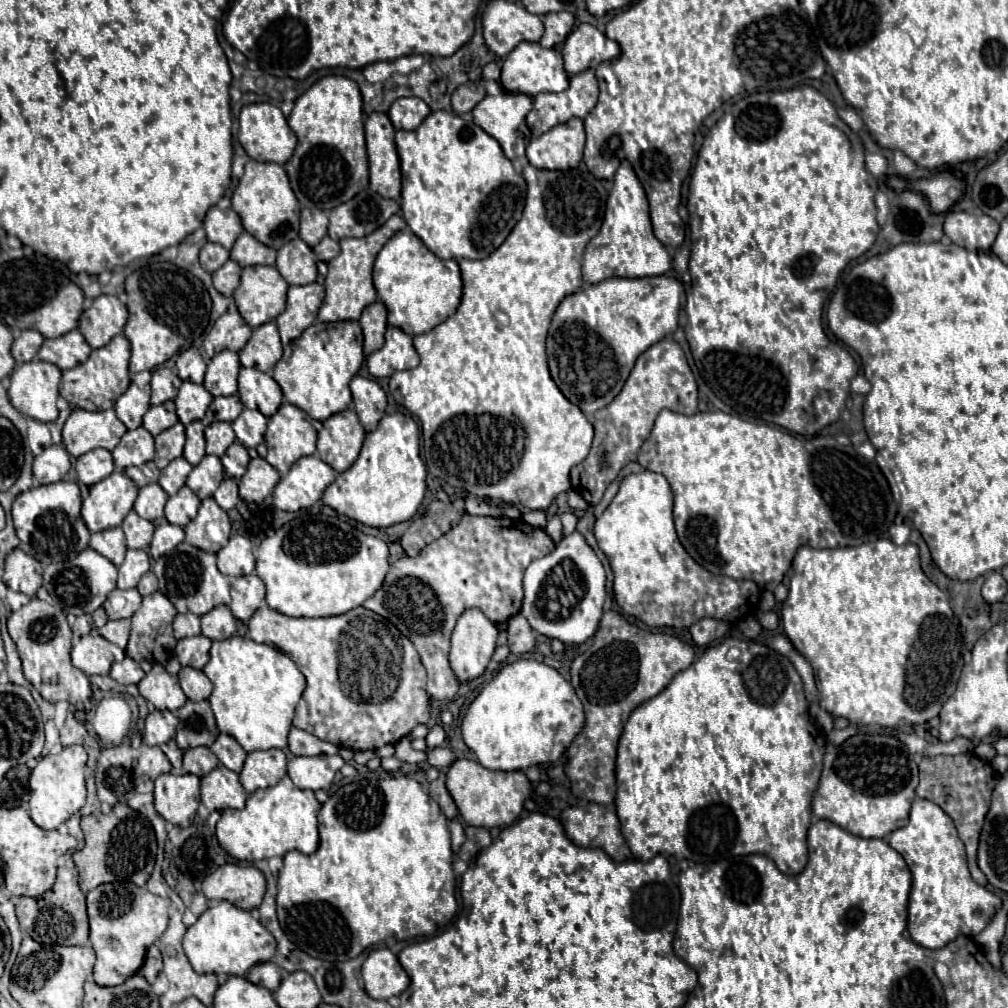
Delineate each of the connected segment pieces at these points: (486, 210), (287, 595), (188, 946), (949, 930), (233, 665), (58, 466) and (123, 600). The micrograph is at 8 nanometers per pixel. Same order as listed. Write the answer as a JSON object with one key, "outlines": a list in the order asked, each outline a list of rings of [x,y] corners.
{"outlines":[[[[438,110],[430,112],[428,118],[416,130],[398,130],[396,148],[402,170],[404,220],[432,254],[442,260],[482,260],[506,240],[506,236],[512,232],[512,228],[522,216],[526,200],[526,182],[524,176],[514,170],[512,162],[502,154],[500,144],[490,138],[490,134],[486,134],[468,118],[462,118],[454,112]]],[[[300,514],[262,540],[256,572],[266,584],[266,604],[272,610],[286,616],[338,616],[362,606],[382,586],[390,568],[386,542],[334,522],[322,514]]],[[[212,902],[198,922],[188,928],[184,936],[184,952],[198,974],[246,976],[246,972],[256,964],[272,960],[276,940],[260,920],[252,918],[250,912],[240,910],[230,902]]],[[[916,798],[910,822],[890,834],[890,846],[902,854],[912,872],[908,932],[916,944],[938,950],[958,936],[974,938],[1002,908],[1002,900],[994,892],[986,892],[984,886],[972,880],[956,826],[938,804]]],[[[248,636],[214,642],[204,674],[212,680],[214,692],[208,698],[218,730],[230,734],[246,752],[286,748],[294,708],[306,688],[304,674],[288,654],[274,646],[258,644]]],[[[58,444],[58,446],[46,448],[40,456],[34,458],[32,472],[40,484],[54,484],[66,476],[70,466],[72,466],[70,454],[62,444]]],[[[116,588],[108,594],[104,610],[110,620],[122,620],[122,618],[132,618],[132,614],[138,610],[140,604],[142,604],[142,596],[138,594],[136,588],[130,590]]]]}

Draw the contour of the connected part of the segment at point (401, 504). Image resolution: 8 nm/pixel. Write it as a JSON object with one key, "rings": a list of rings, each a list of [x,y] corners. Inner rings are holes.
{"rings":[[[386,414],[378,428],[366,434],[358,460],[326,488],[322,502],[356,522],[374,528],[410,520],[426,492],[426,466],[420,458],[420,430],[410,414]]]}

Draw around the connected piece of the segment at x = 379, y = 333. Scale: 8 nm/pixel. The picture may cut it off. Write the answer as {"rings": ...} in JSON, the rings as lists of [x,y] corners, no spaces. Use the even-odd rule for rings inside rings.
{"rings":[[[376,300],[362,312],[360,326],[364,332],[364,354],[372,354],[374,350],[382,348],[384,334],[386,334],[386,306]]]}

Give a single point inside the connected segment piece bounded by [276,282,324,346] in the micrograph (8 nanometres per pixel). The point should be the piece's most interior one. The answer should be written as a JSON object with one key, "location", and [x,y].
{"location":[303,304]}

